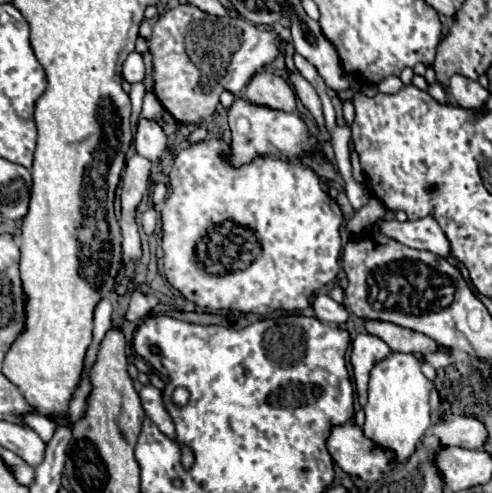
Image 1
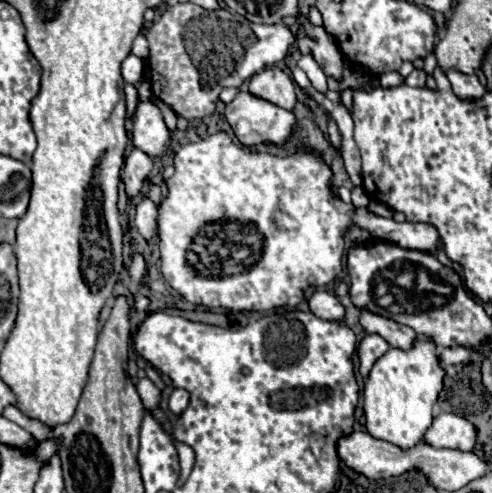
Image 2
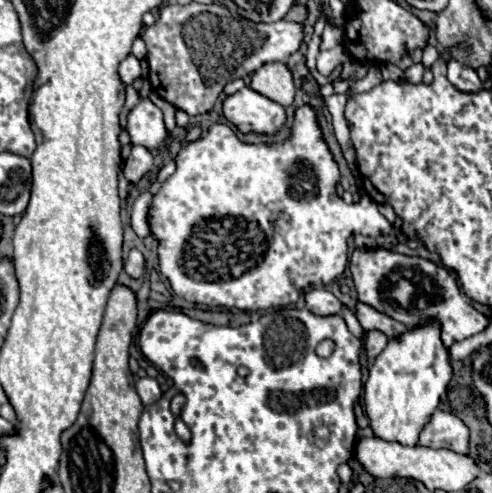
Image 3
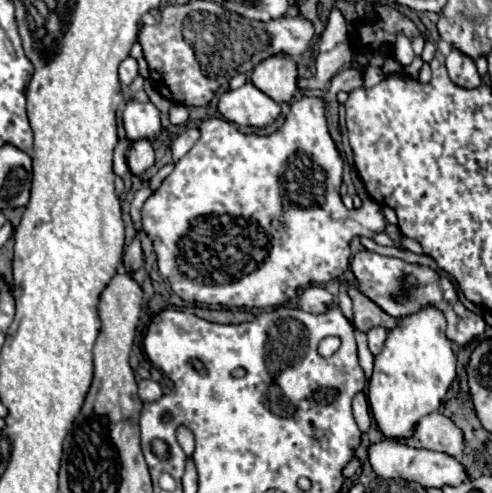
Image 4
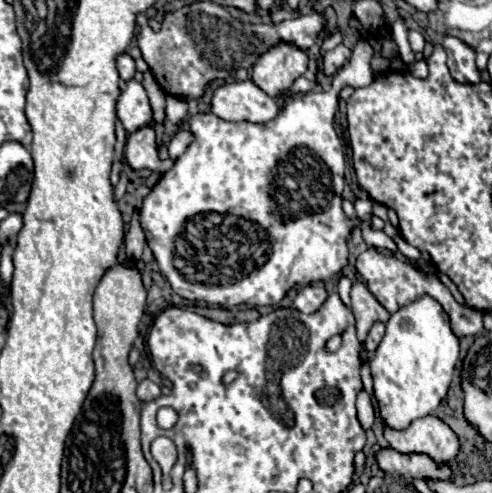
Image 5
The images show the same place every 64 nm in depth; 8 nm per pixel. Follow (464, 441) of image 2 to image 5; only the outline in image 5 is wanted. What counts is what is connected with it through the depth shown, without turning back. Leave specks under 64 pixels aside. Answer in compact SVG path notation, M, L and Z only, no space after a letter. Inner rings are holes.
M436 416L416 418L404 430L394 430L394 428L388 428L384 424L384 438L398 452L424 452L426 456L432 456L432 460L440 460L440 464L448 464L450 460L454 460L454 456L458 452L458 436Z

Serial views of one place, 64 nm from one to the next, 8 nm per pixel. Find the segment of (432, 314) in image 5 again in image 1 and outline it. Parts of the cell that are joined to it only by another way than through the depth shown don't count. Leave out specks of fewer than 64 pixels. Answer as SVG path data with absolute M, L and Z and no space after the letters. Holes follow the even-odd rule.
M392 352L380 360L370 374L368 402L364 406L366 422L362 432L380 446L392 448L398 462L404 462L408 456L412 456L416 444L430 428L430 394L434 392L434 382L422 372L422 366L422 356Z

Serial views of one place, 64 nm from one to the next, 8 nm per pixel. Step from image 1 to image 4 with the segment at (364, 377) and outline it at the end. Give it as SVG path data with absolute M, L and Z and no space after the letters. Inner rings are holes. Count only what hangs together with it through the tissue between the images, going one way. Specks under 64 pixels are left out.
M376 326L376 328L372 328L370 332L368 332L368 348L370 348L370 352L376 356L380 350L382 350L382 346L384 346L384 340L386 340L386 328L380 328L380 326Z

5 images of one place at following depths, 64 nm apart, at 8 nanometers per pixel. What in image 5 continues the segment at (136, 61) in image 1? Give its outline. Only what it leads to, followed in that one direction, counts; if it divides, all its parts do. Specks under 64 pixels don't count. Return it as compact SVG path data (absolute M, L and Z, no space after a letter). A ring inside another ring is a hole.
M126 52L120 54L120 56L116 58L116 68L118 68L122 80L130 80L130 78L134 78L136 66L134 66L134 60L132 60L130 54L126 54Z

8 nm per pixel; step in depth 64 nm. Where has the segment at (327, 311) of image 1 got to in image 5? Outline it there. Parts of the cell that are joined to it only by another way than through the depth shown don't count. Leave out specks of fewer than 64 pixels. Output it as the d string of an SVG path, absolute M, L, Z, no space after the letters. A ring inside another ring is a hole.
M304 286L296 292L294 300L292 300L292 308L296 308L298 312L304 312L304 314L310 314L310 312L316 312L322 302L326 300L328 292L324 286Z

